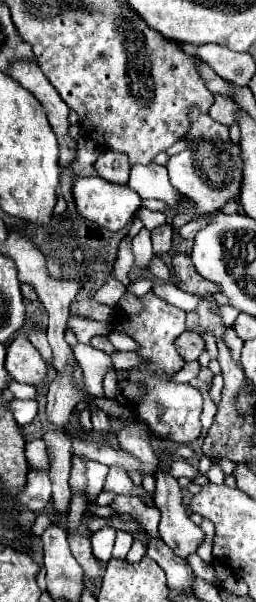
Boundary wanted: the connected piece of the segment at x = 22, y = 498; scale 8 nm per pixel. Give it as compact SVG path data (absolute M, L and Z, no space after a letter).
M31 468L27 474L27 484L25 490L17 494L17 502L31 510L31 512L41 512L45 504L51 498L51 480L47 470L35 470Z

